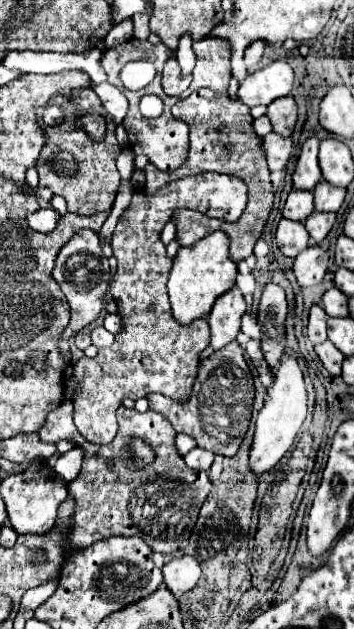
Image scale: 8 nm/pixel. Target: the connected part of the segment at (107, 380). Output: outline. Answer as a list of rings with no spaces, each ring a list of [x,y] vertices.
[[[218,172],[170,182],[150,198],[146,198],[142,190],[134,192],[132,204],[118,220],[112,236],[118,268],[110,292],[118,304],[124,326],[110,348],[98,350],[94,358],[82,356],[72,366],[72,376],[68,378],[70,384],[78,386],[76,394],[70,394],[68,400],[74,404],[74,424],[86,440],[94,444],[108,444],[114,440],[118,430],[116,410],[124,398],[138,400],[150,392],[160,392],[178,402],[190,398],[198,372],[198,354],[208,346],[210,328],[206,320],[182,326],[172,318],[166,292],[172,260],[166,258],[166,246],[160,240],[160,232],[176,208],[190,208],[209,218],[234,222],[246,208],[246,194],[248,188],[242,180]]]

